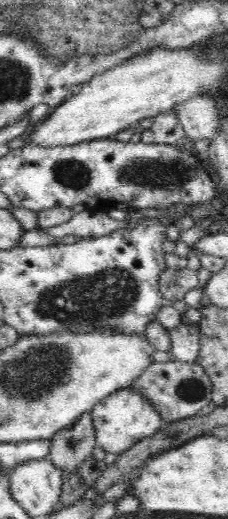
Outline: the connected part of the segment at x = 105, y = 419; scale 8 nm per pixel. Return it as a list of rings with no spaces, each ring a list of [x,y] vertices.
[[[131,388],[116,391],[113,395],[106,397],[102,402],[95,404],[89,414],[91,414],[92,429],[95,432],[95,443],[103,448],[108,460],[122,456],[135,444],[153,435],[161,427],[159,414],[151,408],[147,400],[131,392]]]

